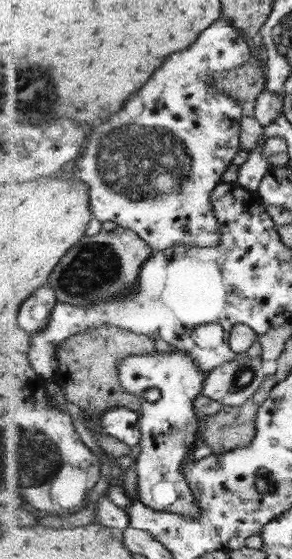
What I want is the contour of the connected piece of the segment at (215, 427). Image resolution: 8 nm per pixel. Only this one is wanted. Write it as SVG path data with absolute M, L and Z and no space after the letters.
M276 373L267 375L249 403L240 407L224 406L220 413L210 416L202 433L202 443L211 446L213 454L224 455L252 446L257 431L257 409L266 401L276 384Z

